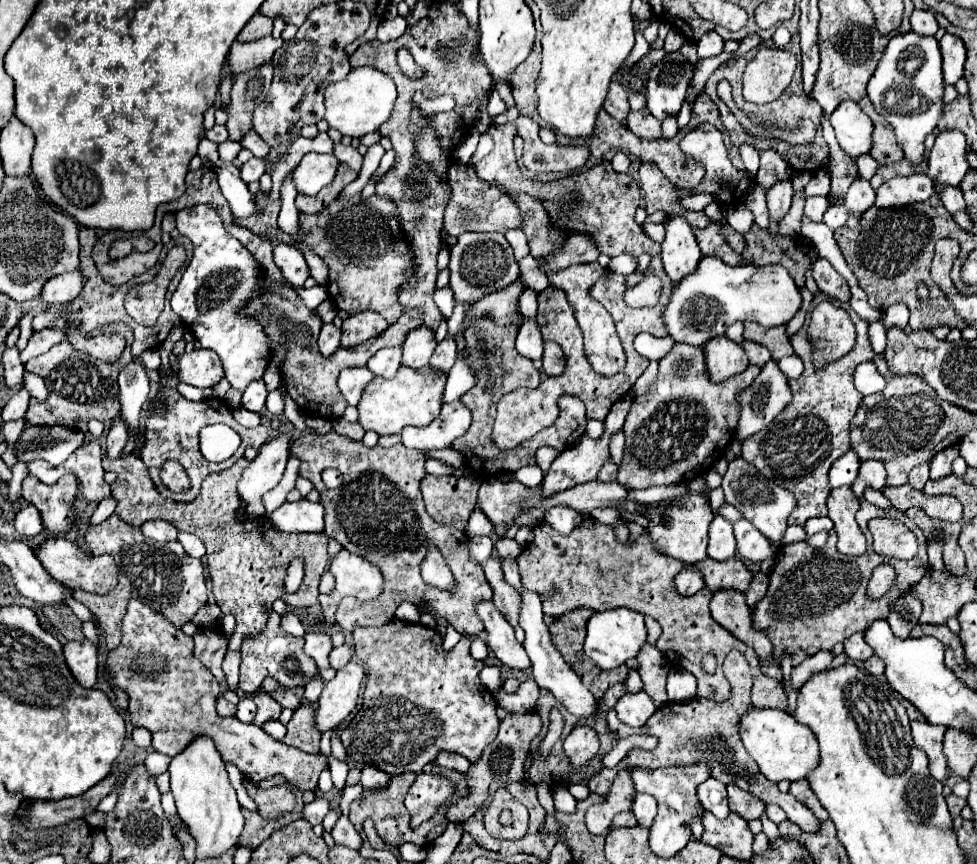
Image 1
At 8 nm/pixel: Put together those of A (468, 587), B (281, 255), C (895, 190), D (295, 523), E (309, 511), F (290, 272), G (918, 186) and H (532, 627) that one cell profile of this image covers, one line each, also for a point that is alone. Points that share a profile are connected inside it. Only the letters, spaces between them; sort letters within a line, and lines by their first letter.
A
B F
C G
D E
H

